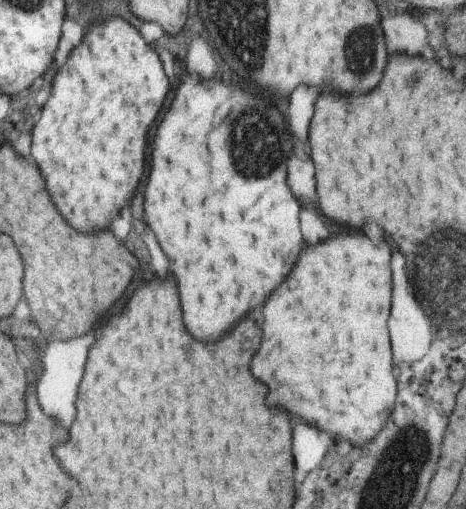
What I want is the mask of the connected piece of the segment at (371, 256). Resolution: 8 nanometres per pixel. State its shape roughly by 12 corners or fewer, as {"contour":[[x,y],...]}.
{"contour":[[306,247],[254,377],[332,441],[392,415],[390,247]]}

